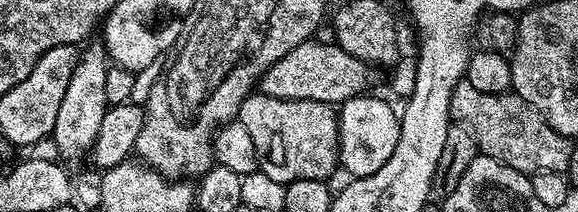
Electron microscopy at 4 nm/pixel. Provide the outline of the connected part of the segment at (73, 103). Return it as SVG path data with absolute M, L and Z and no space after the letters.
M99 43L90 45L86 46L88 49L84 53L82 50L78 54L73 75L65 87L65 99L61 99L61 107L57 107L57 123L51 132L55 149L64 157L64 162L75 161L78 157L86 158L90 154L101 127L101 119L105 119L109 108L105 99L105 75L109 68L107 50Z

